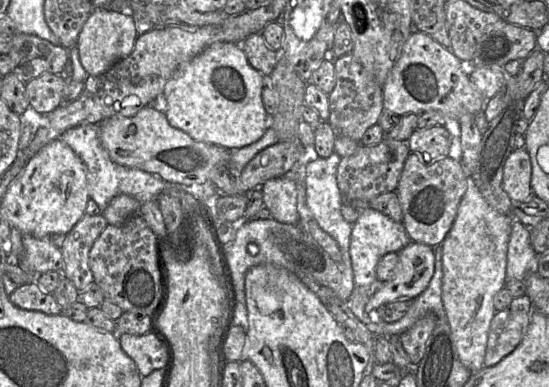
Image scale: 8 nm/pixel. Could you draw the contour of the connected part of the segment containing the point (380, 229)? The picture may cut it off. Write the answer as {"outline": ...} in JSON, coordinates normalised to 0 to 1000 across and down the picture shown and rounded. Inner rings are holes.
{"outline":[[[668,535],[656,545],[656,556],[641,584],[636,654],[645,718],[643,752],[630,780],[634,801],[663,840],[674,835],[676,822],[665,793],[678,765],[678,734],[685,718],[685,687],[690,672],[712,651],[727,651],[749,625],[736,579],[721,574],[696,548]]]}

